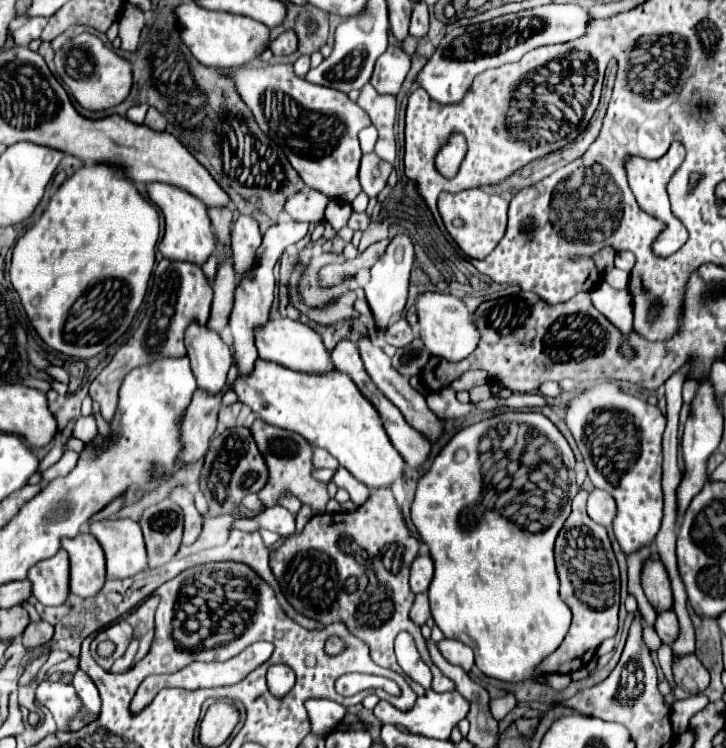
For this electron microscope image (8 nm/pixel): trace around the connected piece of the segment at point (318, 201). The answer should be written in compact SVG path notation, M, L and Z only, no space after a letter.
M319 191L309 193L297 193L295 199L287 199L285 211L295 221L305 221L311 225L317 225L325 217L325 207L329 203L329 197Z

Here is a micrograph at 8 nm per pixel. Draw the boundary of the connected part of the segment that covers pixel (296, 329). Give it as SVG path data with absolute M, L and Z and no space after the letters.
M277 317L277 319L271 319L269 323L265 323L265 327L261 327L261 331L257 331L255 345L257 345L261 359L275 361L279 365L285 365L285 367L301 371L301 373L327 373L333 369L333 365L329 363L329 353L323 345L321 337L307 325L293 321L289 317Z

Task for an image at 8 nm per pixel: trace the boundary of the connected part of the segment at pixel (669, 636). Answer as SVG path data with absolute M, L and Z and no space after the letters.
M667 609L657 613L657 621L655 621L655 631L659 635L659 639L667 645L671 645L677 639L677 631L679 631L679 623L677 623L677 615Z

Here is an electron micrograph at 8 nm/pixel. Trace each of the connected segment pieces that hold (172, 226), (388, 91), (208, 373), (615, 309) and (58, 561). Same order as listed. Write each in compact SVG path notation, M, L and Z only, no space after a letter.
M167 183L147 185L147 193L149 193L149 199L161 209L165 217L165 233L159 243L159 251L163 253L163 257L203 265L207 257L215 251L215 235L211 231L205 203L193 197L191 193L177 189L175 185L167 185Z
M389 45L387 51L375 63L371 85L381 95L397 95L409 73L409 67L411 57L407 57L399 45Z
M193 321L185 331L185 347L197 385L209 393L219 393L231 367L229 345L217 331Z
M601 281L591 291L591 301L599 313L603 313L623 335L629 335L633 329L633 299L627 289L613 289Z
M63 549L57 555L35 563L27 575L33 583L33 597L43 605L63 605L69 593L69 559Z

